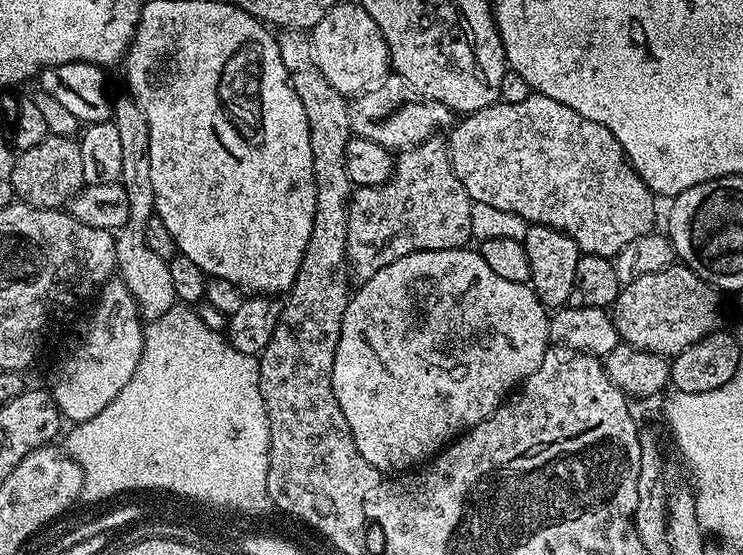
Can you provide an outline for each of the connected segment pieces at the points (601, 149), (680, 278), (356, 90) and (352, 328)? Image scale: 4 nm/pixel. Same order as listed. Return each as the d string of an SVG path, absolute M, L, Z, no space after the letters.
M533 94L526 98L526 102L514 102L506 104L497 102L489 108L483 108L477 112L467 113L463 118L455 121L454 127L447 133L448 157L452 163L454 174L458 182L466 190L466 194L472 199L473 204L486 202L486 206L495 206L497 210L510 210L518 214L529 225L545 224L554 230L564 232L585 256L607 256L614 258L626 246L626 242L634 242L634 238L642 238L642 234L653 231L656 220L656 204L654 193L642 182L642 178L633 170L632 164L624 155L624 151L618 146L618 138L606 130L606 126L598 126L598 122L590 122L590 118L582 118L578 110L570 110L570 106L562 106L562 102L554 102L554 98L546 98L539 94Z
M674 262L660 272L642 274L642 278L634 278L634 282L623 285L610 315L623 343L665 358L675 358L721 327L720 299L721 293L698 278L687 264Z
M338 2L310 29L312 57L322 70L322 78L334 86L334 90L345 94L359 94L383 81L389 75L390 61L386 38L382 38L382 30L378 30L378 22L366 14L359 2L344 4Z
M463 247L433 252L412 252L406 258L398 258L398 262L390 262L390 266L378 270L378 274L374 274L359 285L360 289L357 292L355 289L351 293L342 318L340 337L334 354L332 385L334 398L338 398L342 414L346 414L346 422L350 422L350 434L354 438L354 446L358 446L358 454L362 454L362 458L366 458L366 462L370 462L370 466L376 469L377 473L399 474L415 469L421 462L431 460L457 436L467 432L478 422L490 418L490 414L496 412L509 393L523 384L530 374L534 374L538 366L542 366L542 358L548 353L550 312L536 296L531 283L519 284L501 278L499 274L494 274L494 270L490 270L490 266L486 266L479 251L468 251L467 247Z

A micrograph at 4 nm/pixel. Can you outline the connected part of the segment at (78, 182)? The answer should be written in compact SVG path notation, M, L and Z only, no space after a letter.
M48 135L38 142L38 146L30 146L30 150L20 152L12 162L12 191L17 201L28 204L31 208L63 209L72 195L85 187L82 174L82 150L79 143L71 136Z

